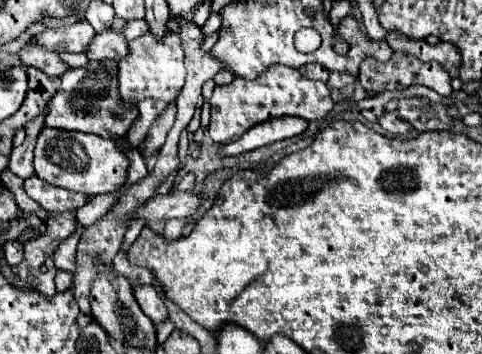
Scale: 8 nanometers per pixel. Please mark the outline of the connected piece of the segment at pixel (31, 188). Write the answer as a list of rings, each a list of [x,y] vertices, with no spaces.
[[[39,177],[25,179],[25,193],[47,211],[67,211],[71,207],[83,207],[83,203],[87,201],[85,195],[75,195],[73,191],[51,187]]]

